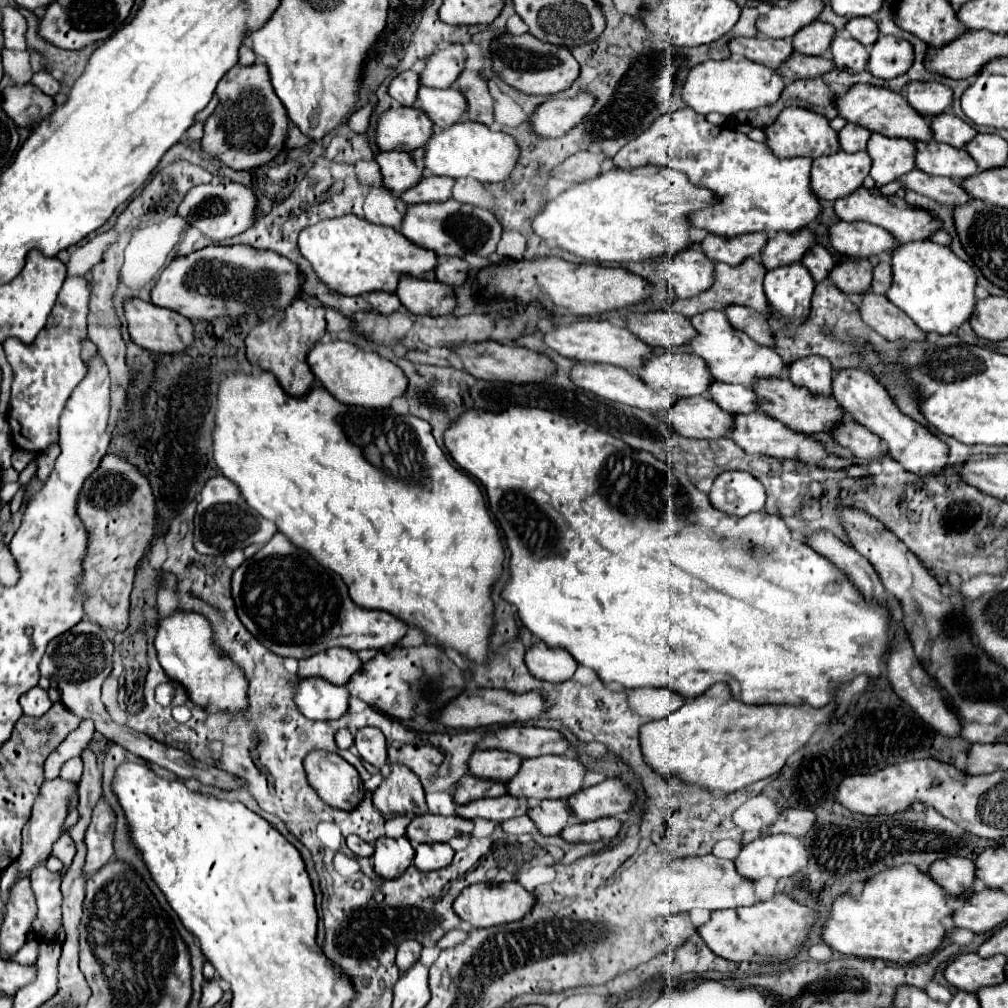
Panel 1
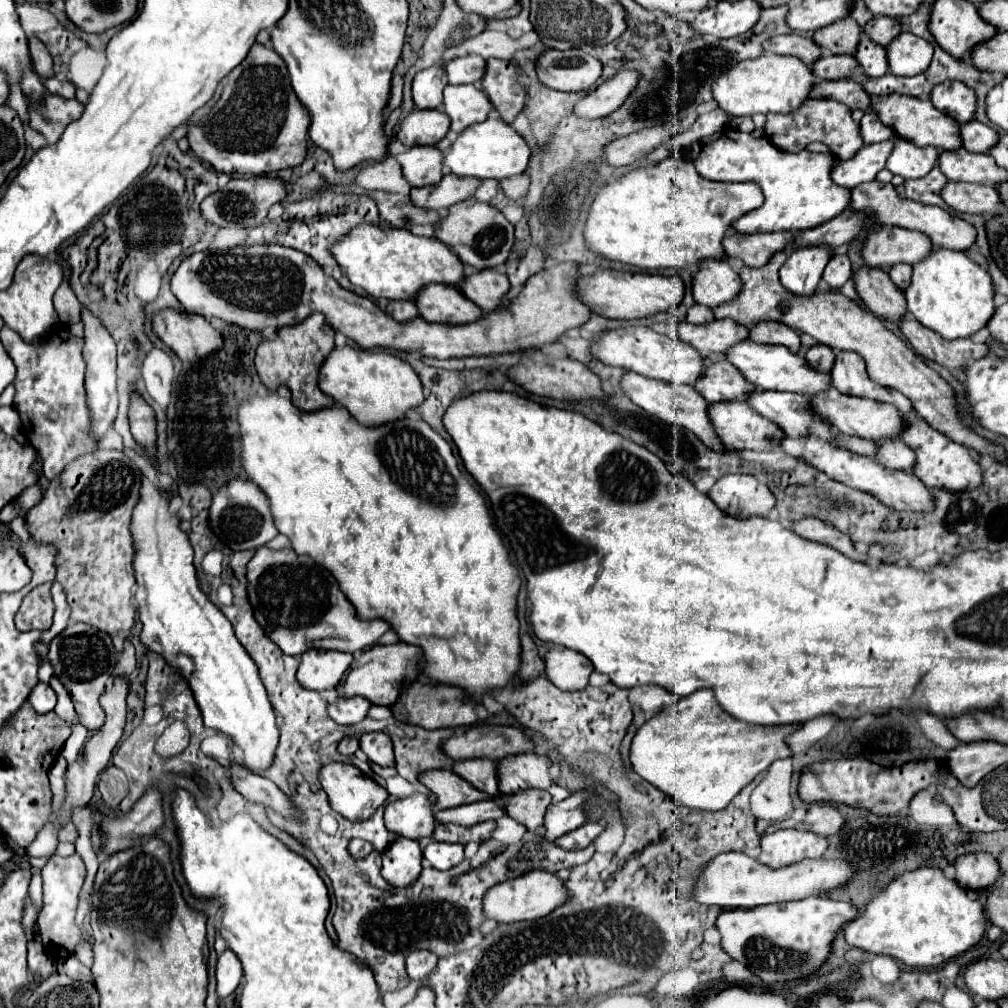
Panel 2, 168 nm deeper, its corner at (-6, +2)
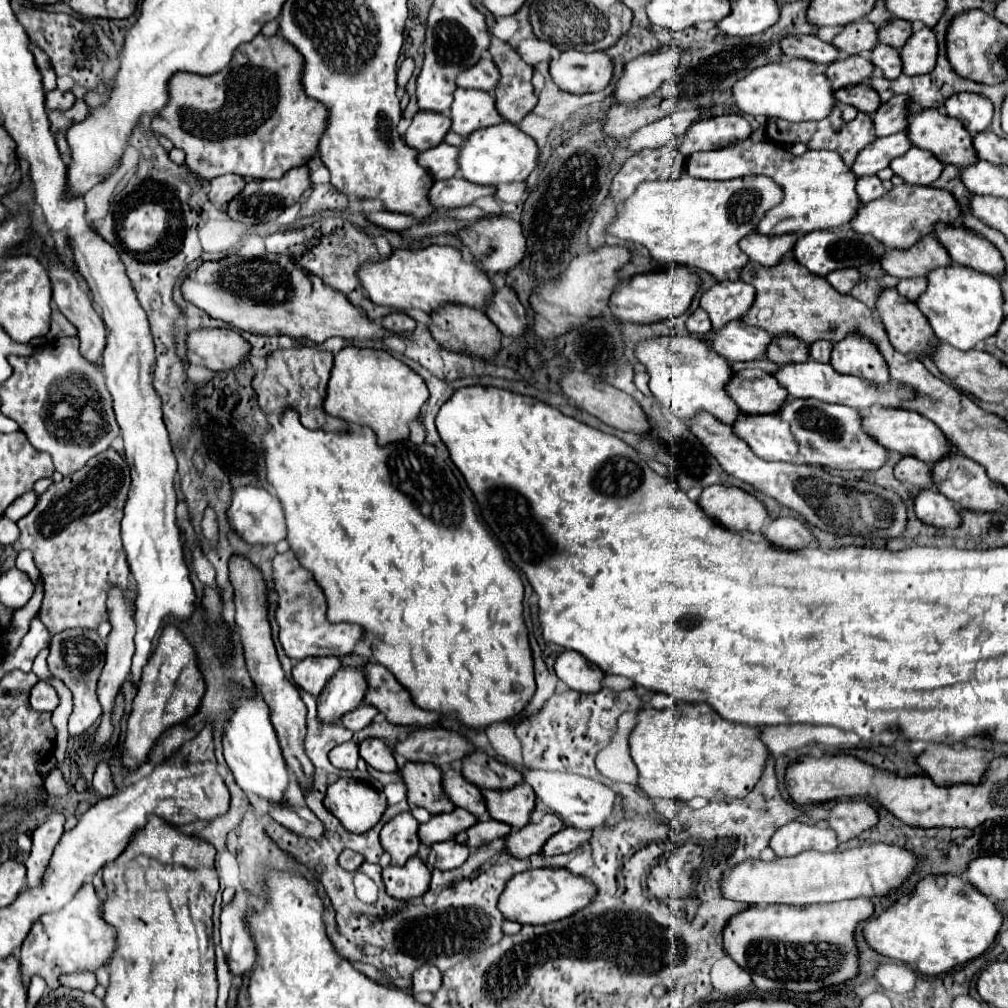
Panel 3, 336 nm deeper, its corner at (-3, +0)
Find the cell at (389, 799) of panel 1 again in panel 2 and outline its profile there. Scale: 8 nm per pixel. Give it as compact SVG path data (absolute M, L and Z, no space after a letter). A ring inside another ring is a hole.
M413 794L389 802L385 806L385 826L389 828L389 832L413 840L431 836L435 828L435 814L429 796Z

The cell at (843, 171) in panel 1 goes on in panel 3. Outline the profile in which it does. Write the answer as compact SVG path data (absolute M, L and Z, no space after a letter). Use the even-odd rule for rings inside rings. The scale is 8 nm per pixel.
M906 130L892 134L892 136L884 136L884 138L876 138L872 144L868 144L864 150L860 150L852 172L856 176L864 176L864 174L876 174L882 168L886 168L894 158L906 154L912 148L912 142L906 134Z

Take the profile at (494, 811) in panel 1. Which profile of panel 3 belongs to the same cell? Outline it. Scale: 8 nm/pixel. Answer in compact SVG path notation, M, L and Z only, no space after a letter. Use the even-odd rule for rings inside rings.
M454 808L450 814L430 816L430 820L426 824L420 824L418 838L426 848L430 848L436 842L452 840L458 832L468 830L474 822L478 822L478 820L470 812L466 812L462 808Z

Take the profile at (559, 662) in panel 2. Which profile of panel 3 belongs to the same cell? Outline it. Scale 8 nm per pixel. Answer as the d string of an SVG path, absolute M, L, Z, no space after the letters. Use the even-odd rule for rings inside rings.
M566 650L564 654L560 654L554 670L556 676L572 690L598 692L602 688L604 672L596 664L588 662L580 652Z

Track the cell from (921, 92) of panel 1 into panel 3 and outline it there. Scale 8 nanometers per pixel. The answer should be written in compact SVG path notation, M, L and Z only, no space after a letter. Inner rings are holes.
M954 94L946 100L944 110L948 116L958 118L972 136L988 130L994 116L992 102L978 94Z

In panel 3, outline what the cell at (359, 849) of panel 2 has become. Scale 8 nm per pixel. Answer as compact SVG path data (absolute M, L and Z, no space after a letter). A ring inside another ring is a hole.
M344 850L344 852L338 856L338 864L340 864L344 870L348 870L348 872L356 872L362 862L364 862L362 854L352 852L352 850Z

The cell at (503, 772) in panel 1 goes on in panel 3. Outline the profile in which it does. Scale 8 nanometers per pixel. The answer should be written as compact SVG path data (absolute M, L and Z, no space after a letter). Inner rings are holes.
M448 768L448 772L442 774L442 790L454 802L456 808L468 810L478 820L486 818L486 804L480 794L480 788L466 782L458 770Z

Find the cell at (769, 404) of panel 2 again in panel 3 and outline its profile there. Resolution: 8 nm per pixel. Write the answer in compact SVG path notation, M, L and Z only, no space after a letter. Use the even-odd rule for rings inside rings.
M814 398L806 400L786 400L782 404L782 410L778 414L782 420L790 422L790 428L794 430L794 436L800 444L800 454L806 464L820 464L826 468L836 470L864 470L872 472L886 464L888 450L874 442L870 434L862 428L864 414L850 406L838 406L820 402Z

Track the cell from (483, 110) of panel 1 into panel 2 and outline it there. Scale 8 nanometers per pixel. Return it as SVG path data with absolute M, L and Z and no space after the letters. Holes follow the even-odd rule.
M489 58L485 74L481 78L483 92L507 124L511 124L525 106L525 88L517 84L515 76L517 68L511 62Z

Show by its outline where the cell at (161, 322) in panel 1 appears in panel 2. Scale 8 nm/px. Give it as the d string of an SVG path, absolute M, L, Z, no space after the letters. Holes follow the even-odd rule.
M167 308L153 314L151 322L153 332L183 362L193 362L221 348L221 332L201 316Z

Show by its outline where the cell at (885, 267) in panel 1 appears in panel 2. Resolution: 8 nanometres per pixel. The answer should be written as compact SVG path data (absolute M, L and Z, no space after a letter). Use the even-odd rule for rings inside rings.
M895 264L895 266L891 266L891 270L889 270L889 276L891 276L893 284L895 284L899 290L905 290L905 288L909 286L911 266L909 266L909 264Z

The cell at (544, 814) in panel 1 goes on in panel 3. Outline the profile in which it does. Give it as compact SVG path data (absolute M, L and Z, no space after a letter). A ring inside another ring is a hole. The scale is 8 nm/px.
M526 782L516 784L508 790L482 790L488 814L512 828L522 828L528 824L528 816L534 810L536 794Z

